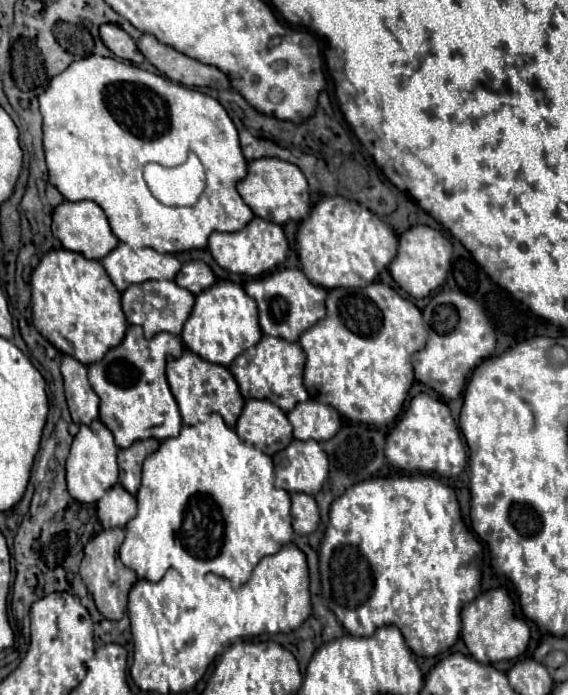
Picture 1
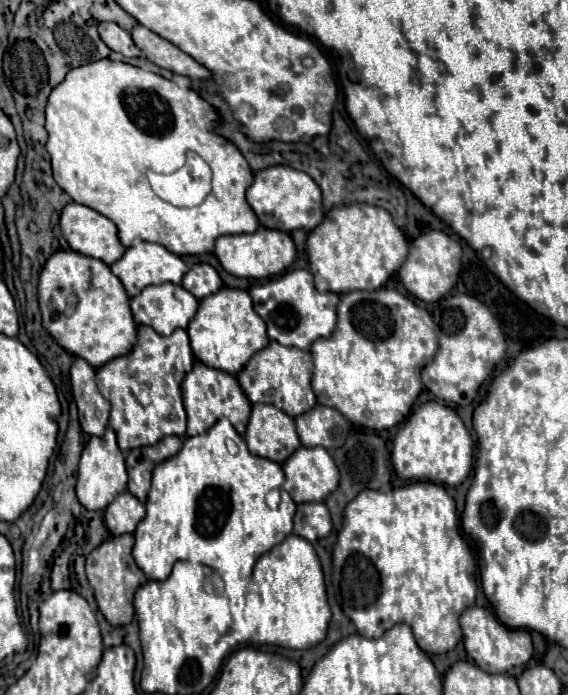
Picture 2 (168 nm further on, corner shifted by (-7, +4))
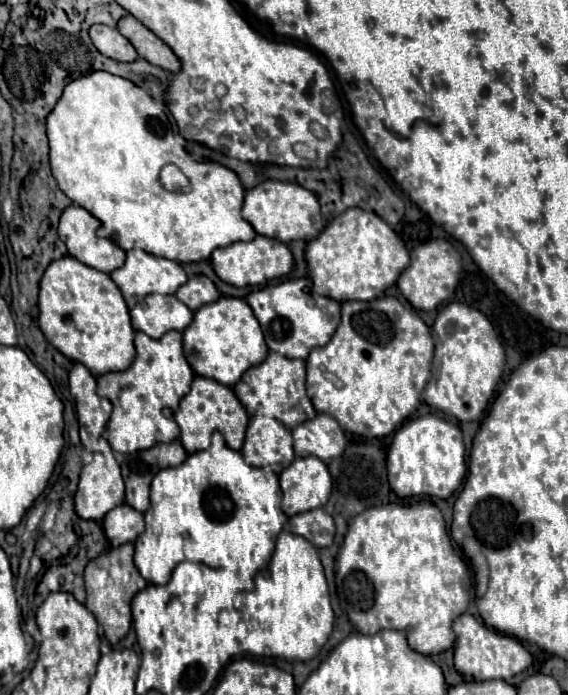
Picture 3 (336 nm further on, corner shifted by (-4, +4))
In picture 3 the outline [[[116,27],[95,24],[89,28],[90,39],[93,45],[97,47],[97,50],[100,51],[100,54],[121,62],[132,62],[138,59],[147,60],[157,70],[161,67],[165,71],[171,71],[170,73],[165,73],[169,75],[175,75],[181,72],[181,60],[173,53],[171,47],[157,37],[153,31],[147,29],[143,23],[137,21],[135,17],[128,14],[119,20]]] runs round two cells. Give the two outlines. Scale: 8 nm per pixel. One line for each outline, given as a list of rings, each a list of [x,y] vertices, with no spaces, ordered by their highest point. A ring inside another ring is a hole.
[[[128,14],[119,20],[116,27],[137,50],[139,59],[147,60],[157,70],[161,67],[165,71],[171,71],[165,74],[175,75],[181,72],[181,60],[173,53],[171,47],[135,17]]]
[[[95,24],[89,28],[90,39],[100,54],[121,62],[138,60],[137,50],[123,37],[118,28]]]

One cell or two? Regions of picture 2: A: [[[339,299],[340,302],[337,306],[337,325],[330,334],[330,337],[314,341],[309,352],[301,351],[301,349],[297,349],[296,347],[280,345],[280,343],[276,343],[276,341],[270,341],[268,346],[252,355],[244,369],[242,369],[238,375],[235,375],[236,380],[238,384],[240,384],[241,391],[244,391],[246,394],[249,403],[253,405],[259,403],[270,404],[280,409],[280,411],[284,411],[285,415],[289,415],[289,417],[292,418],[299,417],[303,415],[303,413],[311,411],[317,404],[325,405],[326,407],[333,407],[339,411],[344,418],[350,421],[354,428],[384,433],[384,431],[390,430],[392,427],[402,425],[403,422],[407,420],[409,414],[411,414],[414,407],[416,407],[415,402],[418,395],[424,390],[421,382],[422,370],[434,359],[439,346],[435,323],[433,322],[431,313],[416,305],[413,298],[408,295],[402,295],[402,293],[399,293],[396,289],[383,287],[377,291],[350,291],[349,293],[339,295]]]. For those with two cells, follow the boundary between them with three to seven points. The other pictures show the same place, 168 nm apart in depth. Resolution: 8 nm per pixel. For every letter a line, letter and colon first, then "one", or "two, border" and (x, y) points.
A: two, border (309, 352), (312, 360), (310, 385), (317, 403)

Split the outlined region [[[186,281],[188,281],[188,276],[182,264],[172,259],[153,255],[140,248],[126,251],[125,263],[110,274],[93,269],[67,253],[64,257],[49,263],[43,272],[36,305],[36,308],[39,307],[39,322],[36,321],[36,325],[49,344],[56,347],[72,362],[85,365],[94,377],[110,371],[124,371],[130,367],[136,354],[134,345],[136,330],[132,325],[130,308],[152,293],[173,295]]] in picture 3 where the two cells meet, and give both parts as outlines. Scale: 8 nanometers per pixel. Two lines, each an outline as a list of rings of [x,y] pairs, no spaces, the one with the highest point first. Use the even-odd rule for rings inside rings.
[[[140,248],[126,251],[125,263],[122,264],[122,267],[114,269],[110,273],[110,277],[121,290],[128,308],[133,308],[141,299],[152,293],[173,295],[179,289],[179,286],[188,281],[188,276],[185,270],[183,270],[182,264],[172,259],[153,255],[153,253],[148,253],[148,251],[143,251]]]
[[[67,253],[45,268],[39,284],[36,308],[38,307],[39,322],[36,321],[36,325],[44,339],[72,362],[85,365],[94,377],[110,371],[124,371],[130,367],[136,354],[134,345],[136,330],[132,325],[130,308],[110,274],[93,269]]]

